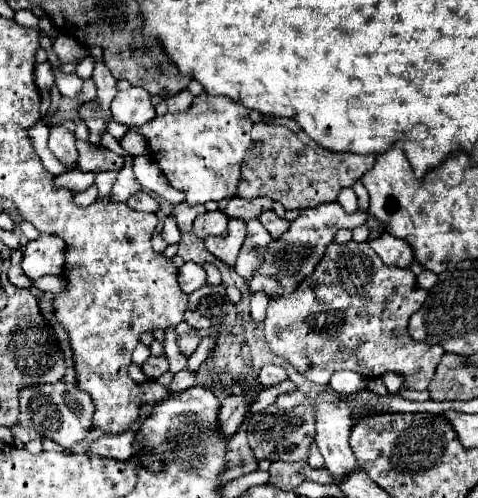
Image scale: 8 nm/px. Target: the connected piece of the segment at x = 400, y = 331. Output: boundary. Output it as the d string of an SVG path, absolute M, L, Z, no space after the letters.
M332 241L326 247L324 259L316 265L312 277L308 277L288 299L272 299L268 303L268 315L264 321L264 335L270 351L288 361L300 375L312 383L328 385L336 371L350 369L368 379L380 377L386 371L404 377L402 387L414 391L426 391L432 375L444 355L440 345L418 343L408 335L408 319L426 301L426 291L418 289L416 275L410 269L388 267L366 243L350 241L340 245Z

